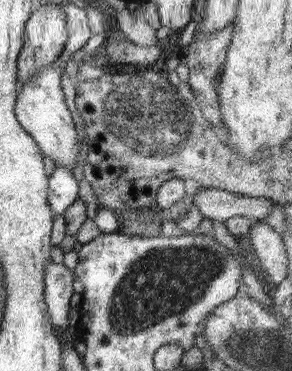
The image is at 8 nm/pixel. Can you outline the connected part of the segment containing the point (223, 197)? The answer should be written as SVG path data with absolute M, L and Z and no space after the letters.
M201 186L195 194L195 203L202 214L209 219L225 222L233 216L244 216L250 222L265 220L276 202L267 198L258 198L226 192L218 188Z

